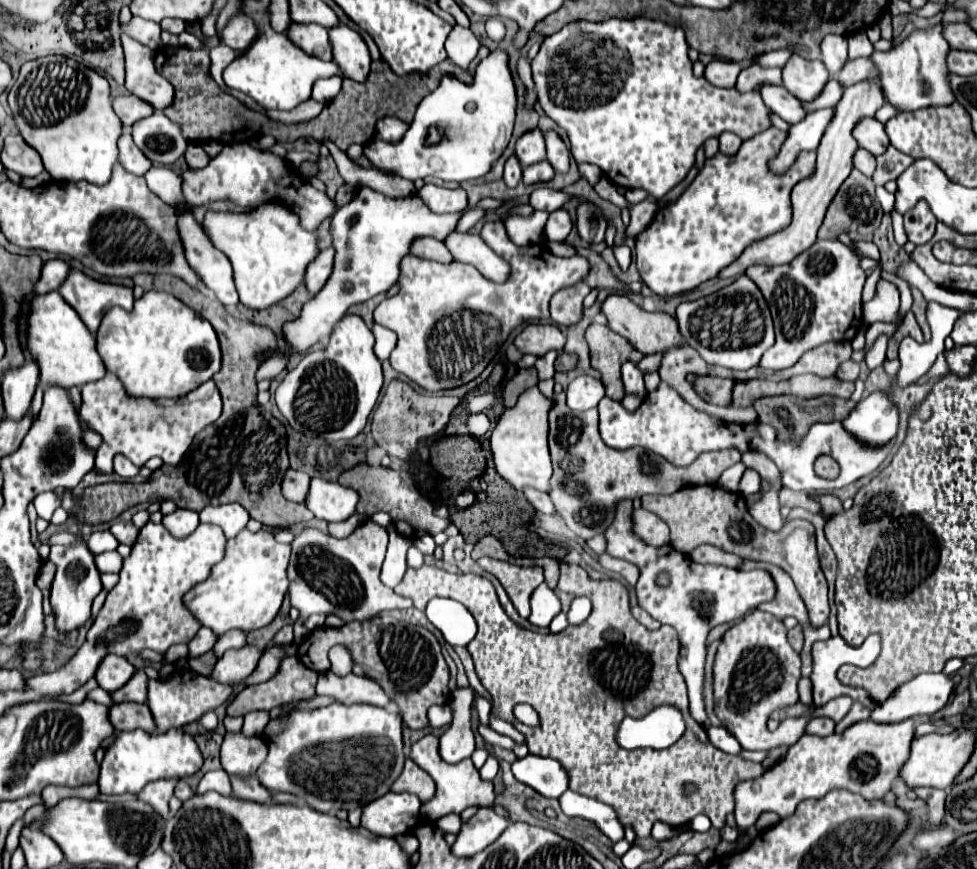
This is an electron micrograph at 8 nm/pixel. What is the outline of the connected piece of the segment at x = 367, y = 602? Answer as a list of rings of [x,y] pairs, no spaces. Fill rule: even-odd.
[[[371,518],[361,522],[347,538],[333,538],[315,528],[303,528],[291,542],[291,548],[293,552],[287,568],[289,598],[291,606],[299,610],[299,620],[293,624],[293,644],[301,644],[303,640],[299,638],[307,636],[307,628],[303,628],[303,624],[311,614],[337,614],[345,622],[351,622],[373,618],[385,610],[403,610],[413,606],[409,598],[395,594],[379,580],[387,550],[387,530]]]

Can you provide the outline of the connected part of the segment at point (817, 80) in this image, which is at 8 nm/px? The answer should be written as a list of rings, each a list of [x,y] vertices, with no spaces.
[[[791,54],[783,66],[783,86],[799,100],[813,100],[823,90],[829,78],[821,60],[807,60],[799,54]]]

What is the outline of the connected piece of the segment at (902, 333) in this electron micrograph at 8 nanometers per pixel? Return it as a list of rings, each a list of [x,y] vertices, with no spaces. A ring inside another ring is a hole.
[[[911,310],[905,314],[905,320],[903,320],[903,324],[899,326],[899,330],[889,338],[889,346],[887,346],[887,358],[889,358],[889,360],[897,358],[897,346],[899,346],[899,342],[901,342],[905,336],[915,338],[917,342],[924,342],[923,332],[921,332],[919,324],[915,322],[915,316],[913,316]]]

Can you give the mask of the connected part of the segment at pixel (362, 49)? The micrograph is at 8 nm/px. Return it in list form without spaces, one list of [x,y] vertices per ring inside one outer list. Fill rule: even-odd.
[[[345,24],[329,28],[333,62],[339,64],[343,74],[355,82],[363,82],[369,74],[371,56],[365,40]]]

